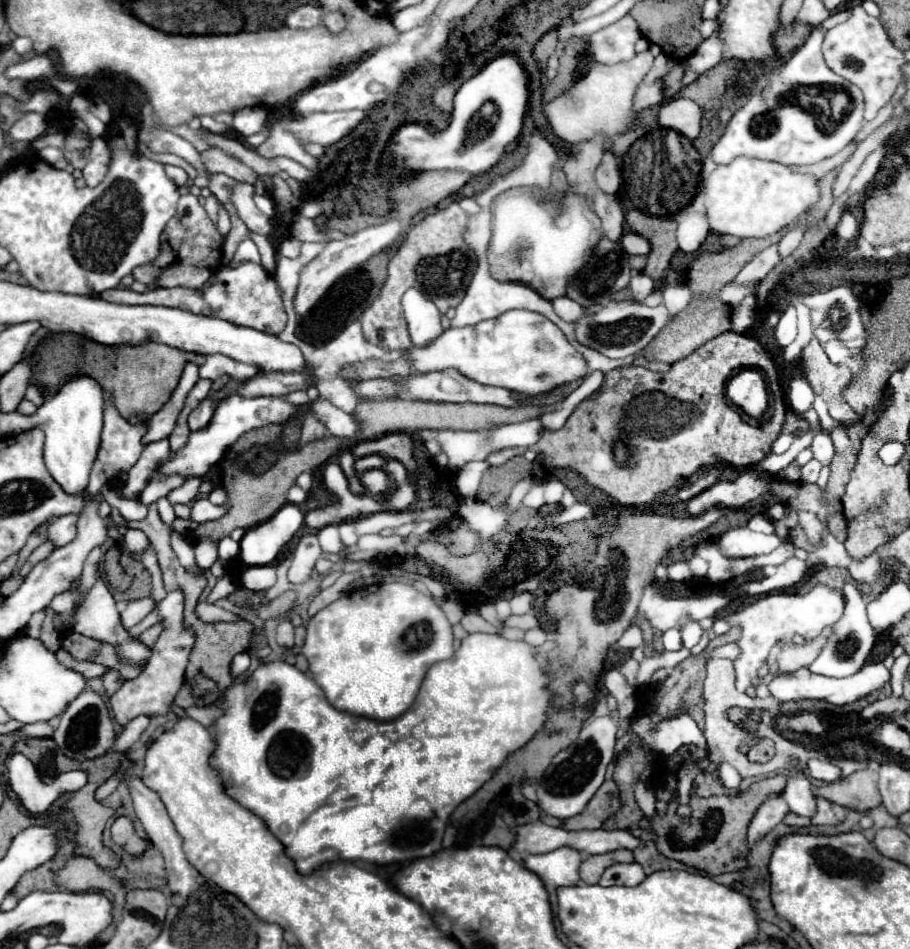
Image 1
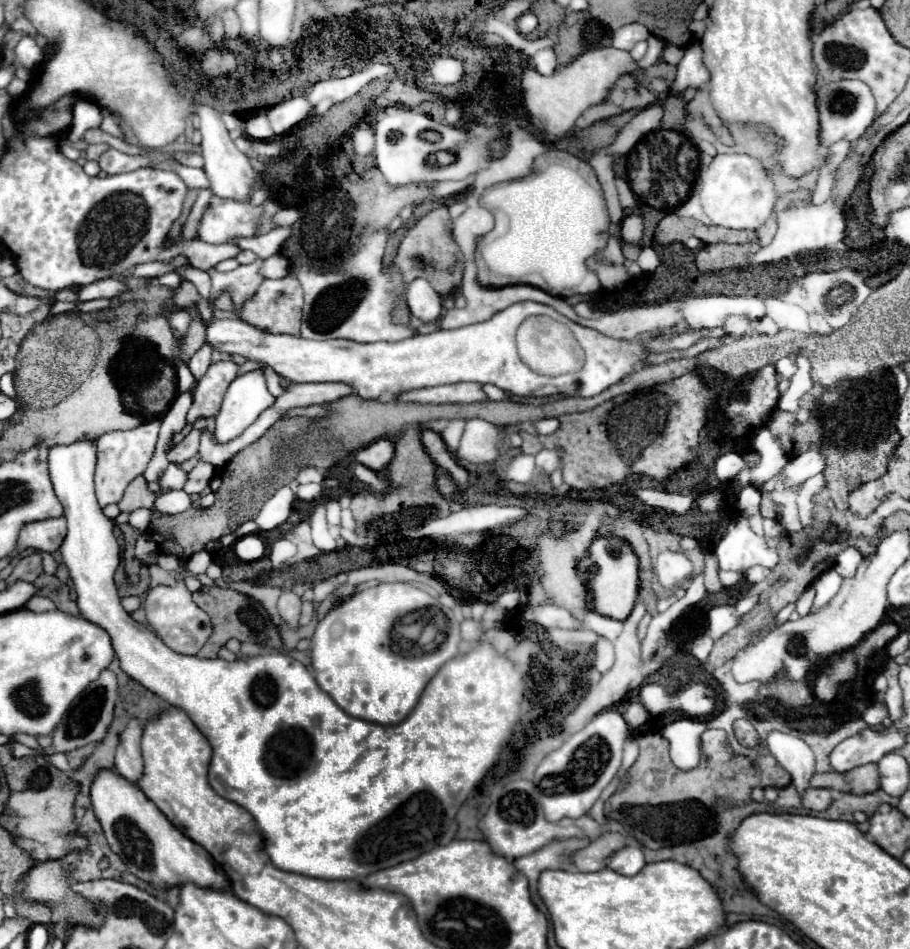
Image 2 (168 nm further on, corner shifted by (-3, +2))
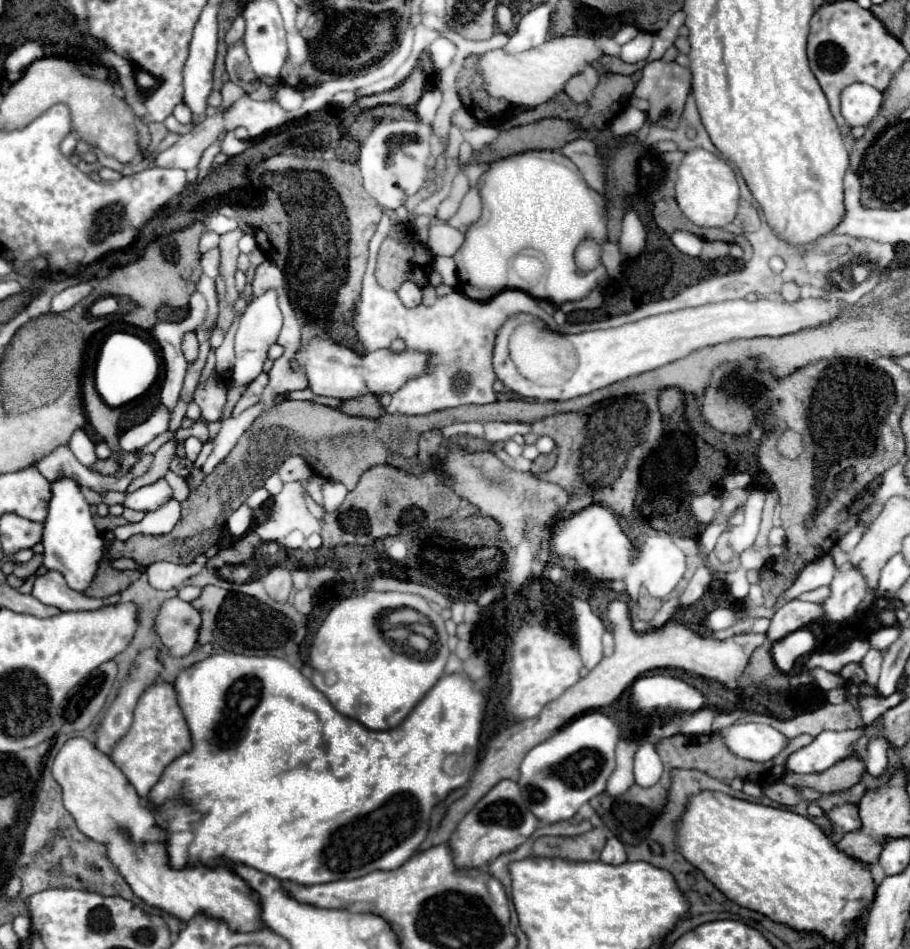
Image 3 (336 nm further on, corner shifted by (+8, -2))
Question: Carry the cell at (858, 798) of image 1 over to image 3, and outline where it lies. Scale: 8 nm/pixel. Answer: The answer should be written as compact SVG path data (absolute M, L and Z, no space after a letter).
M847 757L821 773L809 773L809 775L787 773L783 781L793 787L811 787L819 793L837 793L857 785L863 773L865 773L865 763L857 757Z

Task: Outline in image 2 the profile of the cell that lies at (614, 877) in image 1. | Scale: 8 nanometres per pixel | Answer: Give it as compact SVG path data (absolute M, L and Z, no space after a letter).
M622 847L616 851L608 863L610 869L622 873L622 875L636 875L646 865L644 853L640 847Z

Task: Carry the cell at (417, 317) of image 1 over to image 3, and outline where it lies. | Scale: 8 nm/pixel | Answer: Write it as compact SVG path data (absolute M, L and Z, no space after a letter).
M405 281L405 283L399 287L397 295L399 295L399 299L403 301L405 307L417 307L417 305L421 305L421 287L417 287L417 285L411 283L411 281Z

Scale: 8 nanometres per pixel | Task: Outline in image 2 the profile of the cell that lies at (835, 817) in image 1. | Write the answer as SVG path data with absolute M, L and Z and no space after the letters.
M808 787L800 799L802 799L802 805L804 805L806 809L824 811L824 809L828 809L828 805L832 803L832 799L834 799L836 795L838 795L838 793L834 793L832 789L812 789L812 787Z

